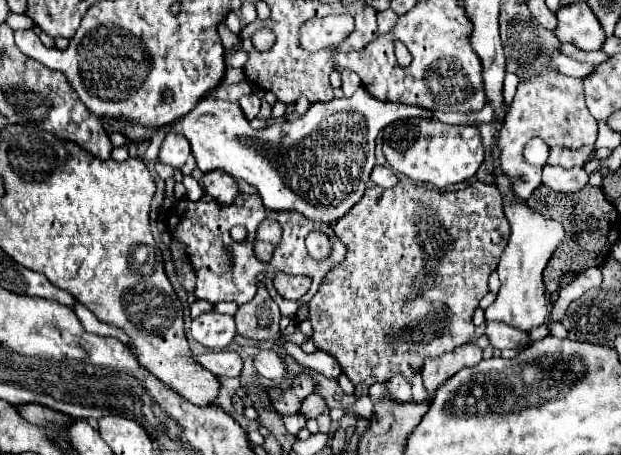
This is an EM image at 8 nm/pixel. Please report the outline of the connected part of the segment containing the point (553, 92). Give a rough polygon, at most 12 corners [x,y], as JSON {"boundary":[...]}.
{"boundary":[[582,78],[520,80],[500,130],[500,166],[526,200],[540,168],[522,150],[594,146]]}

